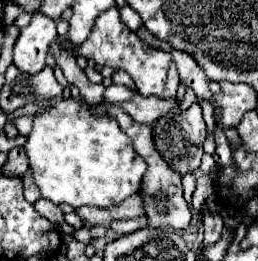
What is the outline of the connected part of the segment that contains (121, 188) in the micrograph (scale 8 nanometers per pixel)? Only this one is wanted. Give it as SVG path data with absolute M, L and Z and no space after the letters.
M73 98L55 102L47 112L37 114L33 120L33 130L27 136L25 152L29 158L29 166L35 176L35 184L41 190L41 196L51 200L53 204L69 204L71 208L77 206L97 206L109 208L121 204L125 198L137 194L141 190L143 172L147 170L145 160L135 152L131 138L119 128L115 118L103 116L95 118L83 102Z

